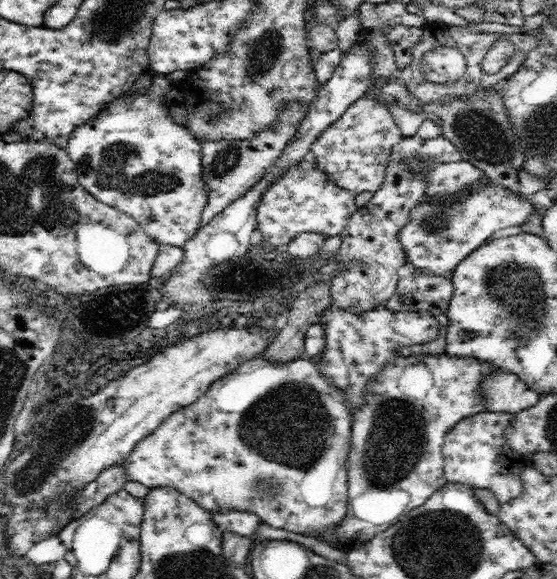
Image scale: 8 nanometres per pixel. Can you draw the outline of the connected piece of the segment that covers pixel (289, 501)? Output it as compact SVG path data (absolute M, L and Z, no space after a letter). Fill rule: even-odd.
M262 354L256 355L245 360L241 366L230 372L227 376L208 387L208 390L196 402L188 406L181 407L162 421L162 424L152 431L152 434L146 436L144 440L138 442L134 451L123 462L127 480L140 482L148 488L172 487L187 497L194 499L202 508L215 512L218 508L227 508L230 510L239 510L240 512L251 512L261 518L262 523L269 524L274 528L284 528L290 532L297 532L306 536L313 536L326 544L336 547L336 539L328 530L334 530L342 518L346 516L346 502L348 490L348 467L347 458L351 450L351 426L352 414L349 404L345 399L345 392L338 390L322 373L320 373L320 364L311 362L309 359L298 358L288 364L279 364L278 362L268 361L262 357Z

